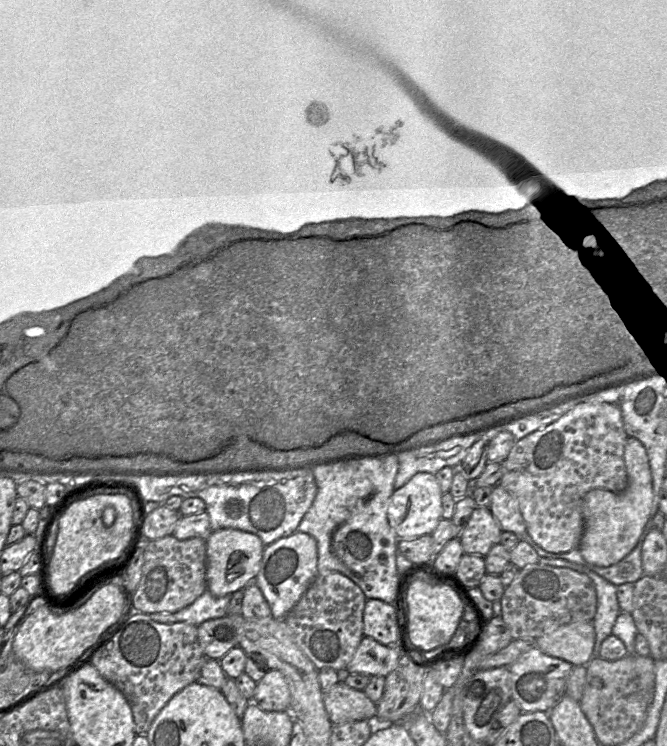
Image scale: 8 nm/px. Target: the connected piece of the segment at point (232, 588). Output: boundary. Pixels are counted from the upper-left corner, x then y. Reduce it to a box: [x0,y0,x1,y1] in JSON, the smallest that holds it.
[206,528,265,597]

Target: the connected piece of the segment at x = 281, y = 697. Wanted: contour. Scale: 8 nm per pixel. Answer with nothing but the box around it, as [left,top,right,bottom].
[248,669,291,711]

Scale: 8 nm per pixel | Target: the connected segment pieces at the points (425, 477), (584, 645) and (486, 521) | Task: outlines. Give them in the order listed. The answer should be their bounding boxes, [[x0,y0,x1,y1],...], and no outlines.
[[387,472,442,539],[535,622,593,666],[458,507,502,556]]

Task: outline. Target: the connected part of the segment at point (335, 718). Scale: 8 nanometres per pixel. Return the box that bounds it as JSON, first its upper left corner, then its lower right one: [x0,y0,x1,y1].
[323,681,377,725]

